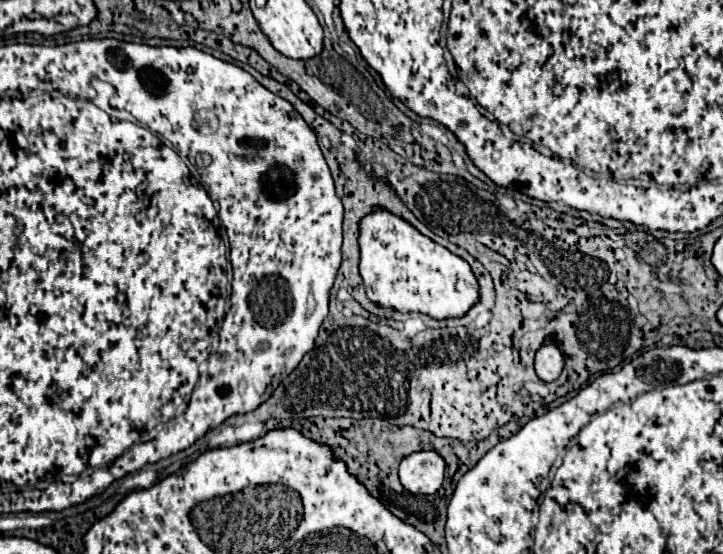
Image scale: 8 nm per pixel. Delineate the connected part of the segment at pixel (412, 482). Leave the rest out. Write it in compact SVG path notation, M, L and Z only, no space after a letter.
M435 450L409 454L399 464L399 480L411 494L435 494L441 488L445 462Z

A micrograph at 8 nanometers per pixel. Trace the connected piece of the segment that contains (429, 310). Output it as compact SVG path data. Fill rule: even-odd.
M377 208L359 222L359 272L367 298L397 312L421 312L435 320L461 318L479 302L479 284L471 266L423 236L407 220Z

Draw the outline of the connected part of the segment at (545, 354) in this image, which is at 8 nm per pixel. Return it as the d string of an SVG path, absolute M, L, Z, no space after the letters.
M553 338L545 340L545 344L537 350L535 356L535 370L543 382L555 382L563 370L563 354Z

